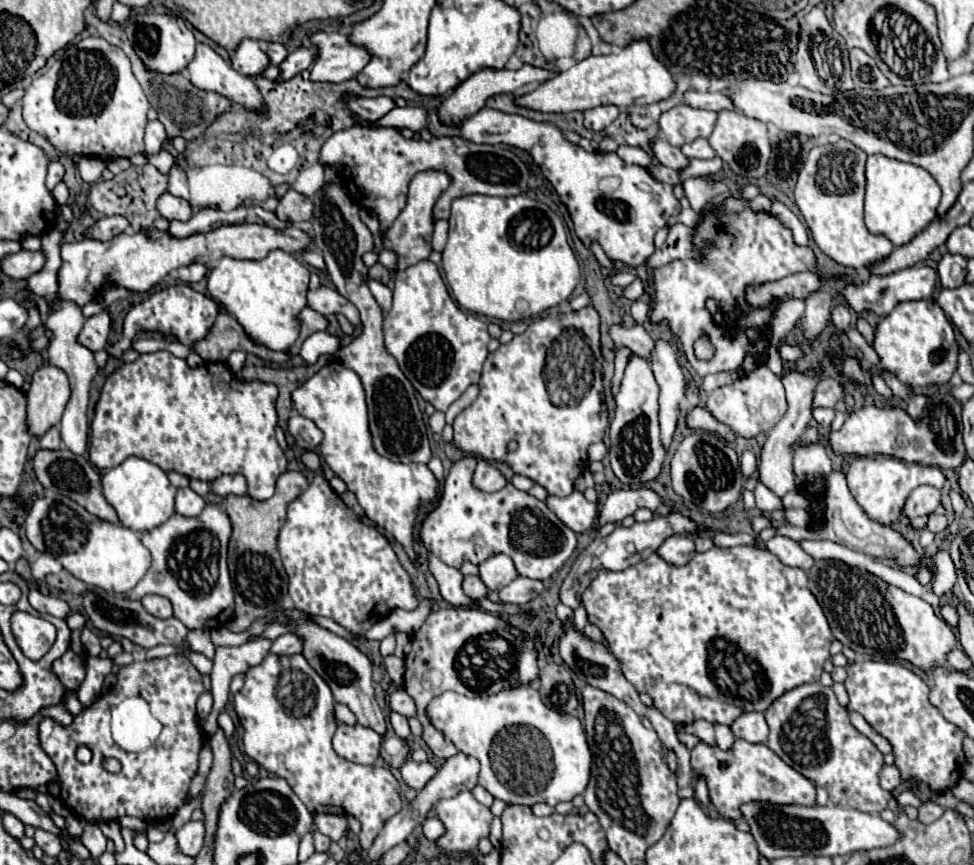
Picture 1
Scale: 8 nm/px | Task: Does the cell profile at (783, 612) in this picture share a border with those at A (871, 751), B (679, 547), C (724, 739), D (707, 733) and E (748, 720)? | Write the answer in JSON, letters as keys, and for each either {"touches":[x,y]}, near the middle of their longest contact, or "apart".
{"A":{"touches":[787,691]},"B":{"touches":[674,563]},"C":{"touches":[721,723]},"D":{"touches":[693,720]},"E":{"touches":[743,712]}}

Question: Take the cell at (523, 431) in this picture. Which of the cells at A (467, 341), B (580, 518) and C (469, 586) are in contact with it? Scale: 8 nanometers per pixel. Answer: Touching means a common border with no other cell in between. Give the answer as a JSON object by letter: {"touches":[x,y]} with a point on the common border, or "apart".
{"A":{"touches":[482,368]},"B":{"touches":[561,497]},"C":"apart"}

